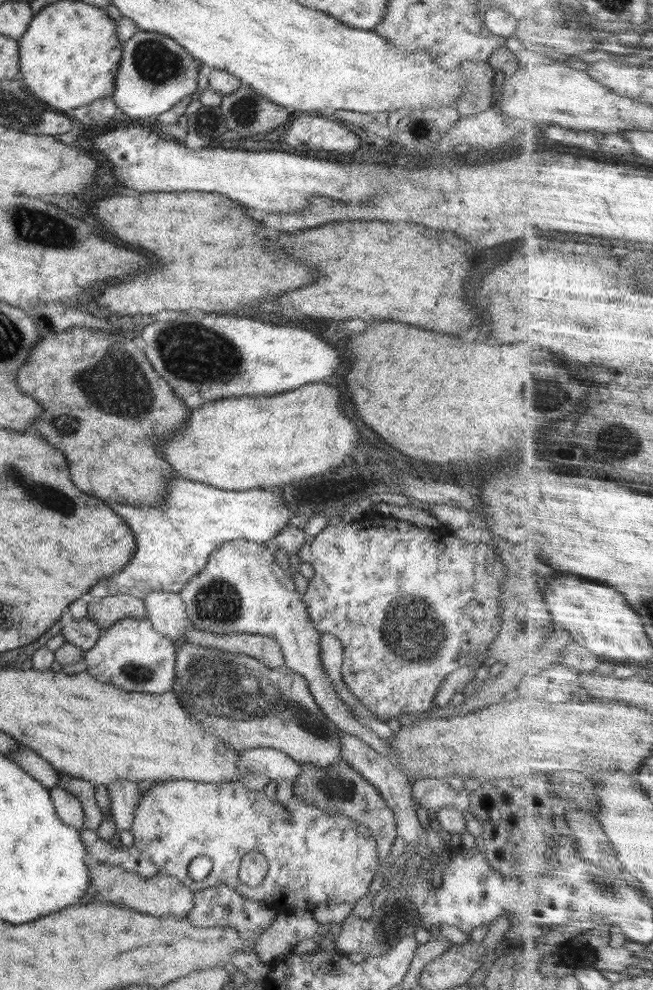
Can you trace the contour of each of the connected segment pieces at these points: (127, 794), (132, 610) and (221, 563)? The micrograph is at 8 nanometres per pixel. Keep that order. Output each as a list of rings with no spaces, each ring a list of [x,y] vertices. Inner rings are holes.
[[[120,780],[106,785],[107,797],[112,801],[110,815],[116,821],[118,830],[129,830],[134,824],[134,810],[142,794],[134,782]]]
[[[131,594],[94,597],[87,605],[87,616],[103,630],[125,618],[146,619],[144,601]]]
[[[238,539],[223,542],[218,548],[215,548],[206,566],[203,566],[198,576],[190,578],[190,582],[181,588],[179,595],[184,601],[187,618],[194,629],[202,629],[214,634],[262,634],[277,640],[284,655],[285,665],[294,672],[301,674],[307,680],[312,696],[321,711],[340,730],[353,734],[357,739],[362,739],[362,742],[368,744],[370,748],[388,756],[399,768],[403,768],[399,764],[397,752],[391,748],[389,741],[382,739],[375,732],[366,728],[355,718],[354,711],[337,695],[333,682],[323,669],[320,658],[319,640],[321,634],[315,630],[314,623],[310,620],[307,606],[303,603],[301,595],[296,591],[294,585],[293,578],[276,563],[275,555],[268,547],[246,539]]]

